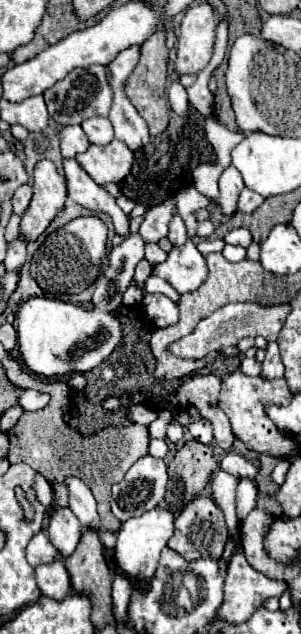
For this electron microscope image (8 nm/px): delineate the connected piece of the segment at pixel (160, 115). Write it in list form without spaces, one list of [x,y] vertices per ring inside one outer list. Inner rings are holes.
[[[157,31],[155,35],[151,35],[149,41],[145,41],[141,45],[141,59],[135,67],[135,71],[129,75],[127,83],[125,83],[125,93],[131,99],[131,103],[135,105],[135,109],[139,111],[139,115],[145,119],[149,133],[161,135],[167,125],[169,125],[169,117],[171,117],[171,109],[169,99],[167,99],[167,91],[165,91],[165,79],[167,79],[167,47],[165,47],[165,31]]]

